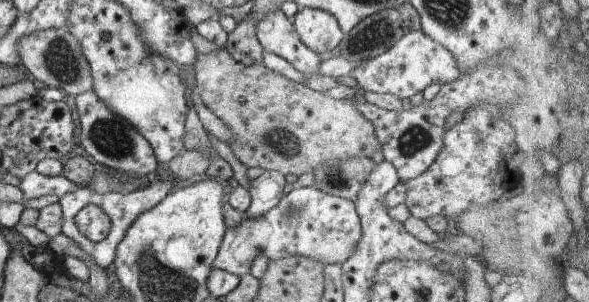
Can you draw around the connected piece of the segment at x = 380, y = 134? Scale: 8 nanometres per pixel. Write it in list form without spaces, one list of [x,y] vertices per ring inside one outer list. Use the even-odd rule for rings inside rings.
[[[349,98],[360,113],[374,126],[380,148],[387,160],[393,163],[401,181],[414,179],[423,174],[435,162],[439,151],[443,146],[445,128],[437,126],[435,122],[429,122],[429,104],[424,102],[411,110],[388,111],[377,105],[365,103],[358,105],[353,98]]]

